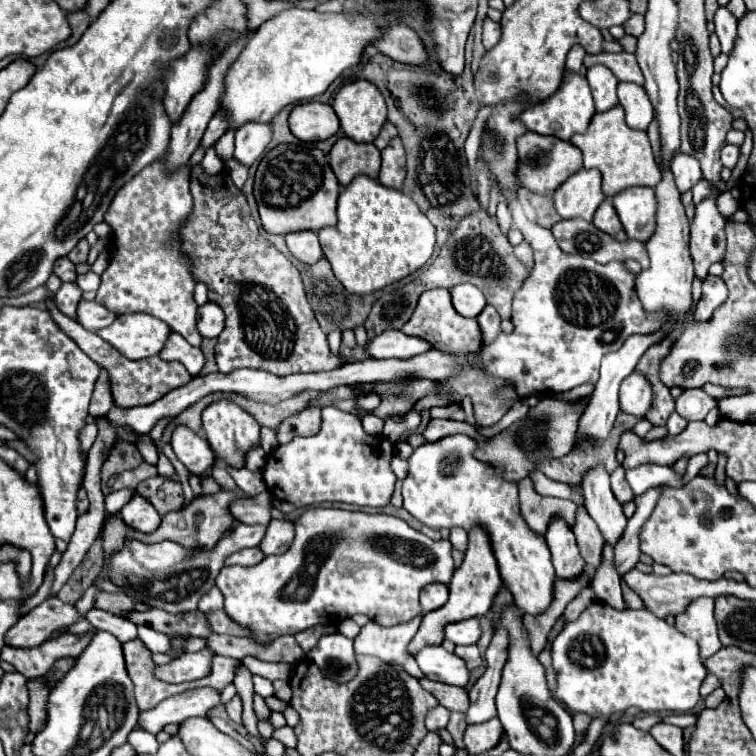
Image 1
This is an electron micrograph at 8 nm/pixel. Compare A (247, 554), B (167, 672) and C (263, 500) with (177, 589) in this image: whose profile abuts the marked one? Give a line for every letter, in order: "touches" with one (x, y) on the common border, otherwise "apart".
A: touches (239, 550)
B: apart
C: touches (253, 524)

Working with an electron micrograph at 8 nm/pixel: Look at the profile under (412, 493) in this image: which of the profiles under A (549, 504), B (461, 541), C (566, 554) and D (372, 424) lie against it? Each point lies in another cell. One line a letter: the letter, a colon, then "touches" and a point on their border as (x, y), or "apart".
A: touches (523, 517)
B: touches (460, 528)
C: touches (550, 554)
D: apart

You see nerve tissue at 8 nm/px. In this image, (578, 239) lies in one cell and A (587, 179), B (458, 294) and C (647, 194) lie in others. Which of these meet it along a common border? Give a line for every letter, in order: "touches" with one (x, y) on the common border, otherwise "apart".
A: touches (577, 217)
B: apart
C: touches (637, 240)

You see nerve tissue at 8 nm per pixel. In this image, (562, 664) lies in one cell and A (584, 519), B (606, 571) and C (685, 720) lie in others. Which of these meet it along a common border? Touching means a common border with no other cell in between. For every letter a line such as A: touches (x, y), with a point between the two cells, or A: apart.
A: apart
B: touches (611, 605)
C: touches (676, 712)

